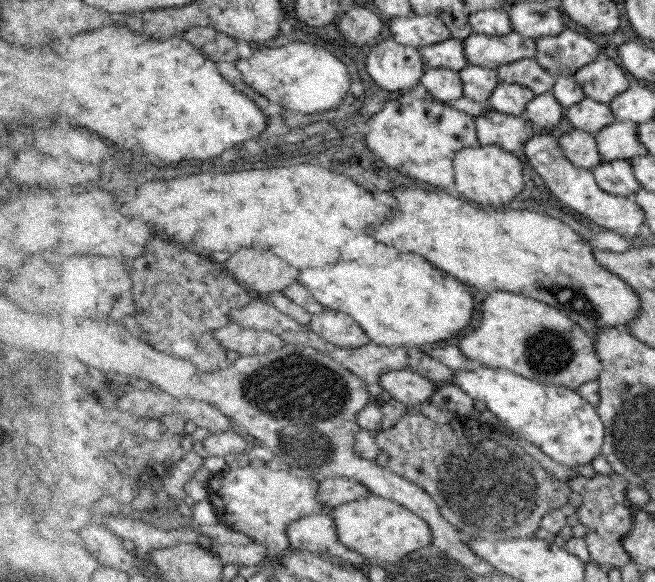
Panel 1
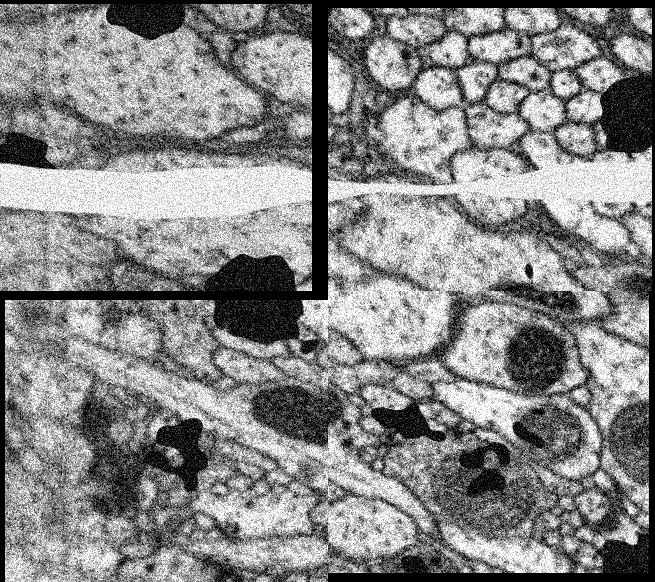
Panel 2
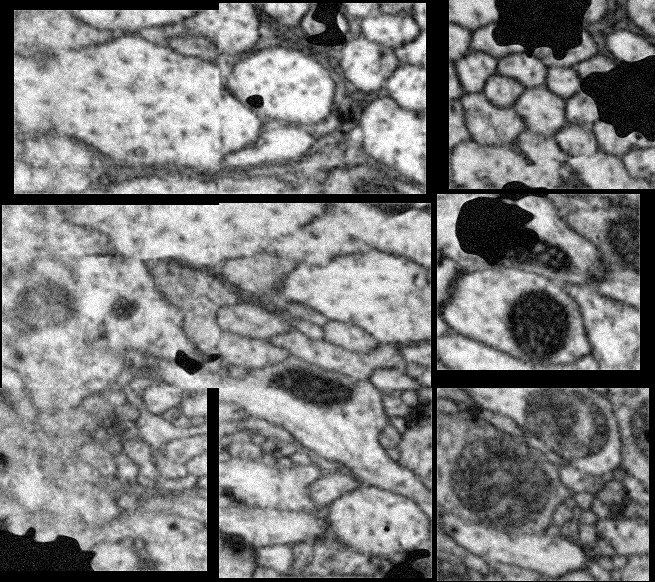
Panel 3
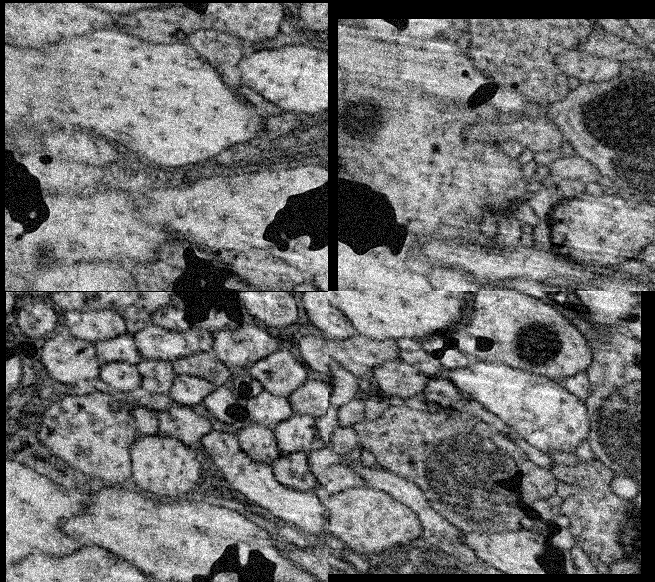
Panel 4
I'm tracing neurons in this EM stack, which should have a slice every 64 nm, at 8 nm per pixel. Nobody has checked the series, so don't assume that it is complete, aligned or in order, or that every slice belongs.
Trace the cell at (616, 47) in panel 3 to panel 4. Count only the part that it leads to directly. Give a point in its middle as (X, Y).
(324, 358)

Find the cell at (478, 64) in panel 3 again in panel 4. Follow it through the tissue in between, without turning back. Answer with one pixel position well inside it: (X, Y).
(159, 377)

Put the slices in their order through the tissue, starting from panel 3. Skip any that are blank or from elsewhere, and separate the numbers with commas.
3, 2, 1, 4

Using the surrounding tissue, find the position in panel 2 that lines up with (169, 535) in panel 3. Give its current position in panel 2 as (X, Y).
(169, 578)

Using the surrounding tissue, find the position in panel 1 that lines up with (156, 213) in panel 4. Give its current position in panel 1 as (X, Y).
(152, 211)

